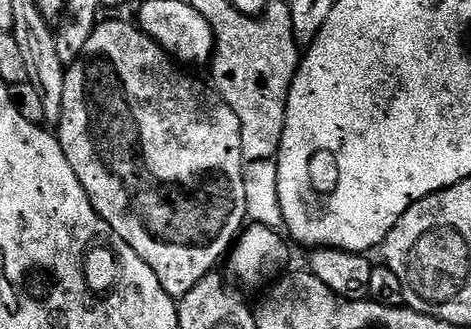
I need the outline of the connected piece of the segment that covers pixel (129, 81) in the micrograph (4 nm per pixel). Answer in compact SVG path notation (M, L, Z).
M99 21L76 61L65 67L63 112L56 125L56 137L95 212L114 229L116 237L124 240L124 244L128 244L128 248L132 248L132 252L136 252L136 256L140 256L140 260L144 260L144 264L148 264L148 268L156 272L156 280L160 280L164 292L168 292L170 298L181 300L188 292L192 292L192 288L196 288L196 284L200 284L200 280L210 275L221 258L223 261L227 257L228 251L242 233L247 217L242 179L244 163L240 152L240 120L236 120L236 112L232 112L226 101L207 83L206 87L192 75L177 68L182 69L176 65L175 59L139 30L137 25Z

